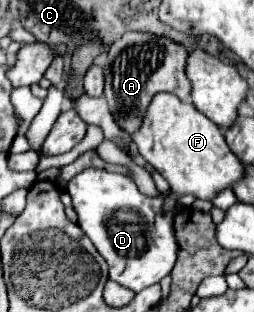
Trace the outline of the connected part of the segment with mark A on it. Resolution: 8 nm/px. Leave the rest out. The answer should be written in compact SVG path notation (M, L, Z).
M126 32L110 46L104 66L104 96L122 130L134 134L140 128L146 108L158 92L170 92L184 102L190 102L190 80L184 74L186 58L188 52L180 42L174 42L172 38L150 36L148 32Z

